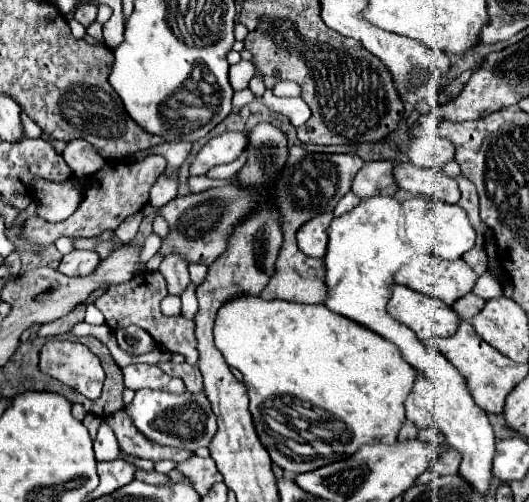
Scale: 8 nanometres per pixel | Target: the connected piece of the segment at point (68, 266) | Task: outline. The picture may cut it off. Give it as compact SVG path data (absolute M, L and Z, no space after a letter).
M71 251L69 255L63 257L59 271L69 275L69 277L79 277L79 275L89 275L99 263L99 255L95 251Z

